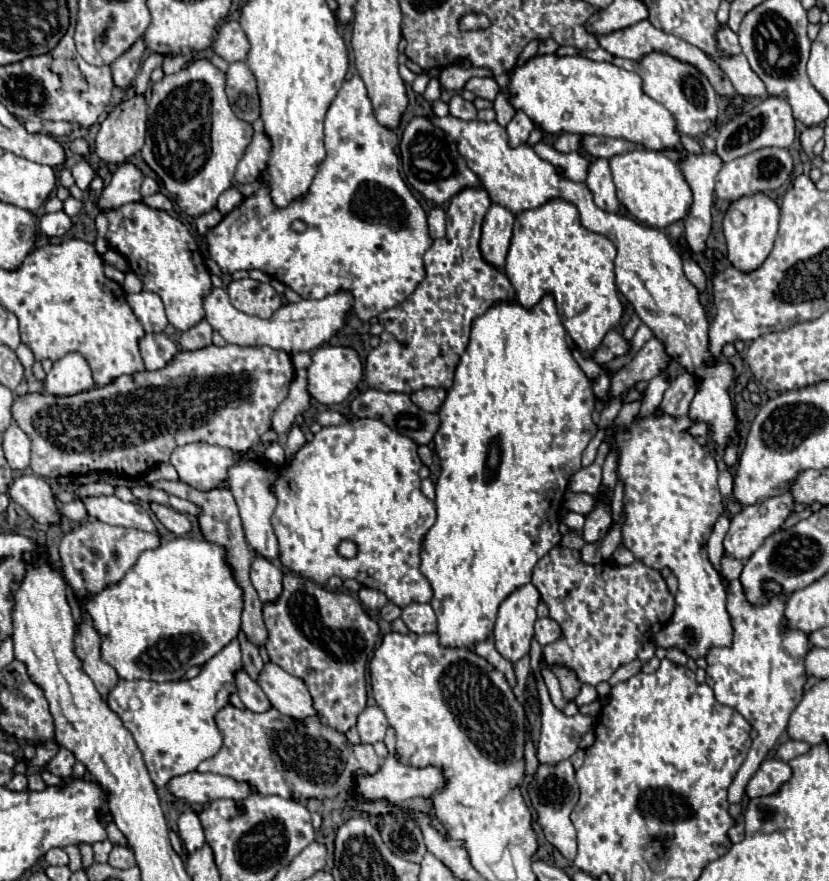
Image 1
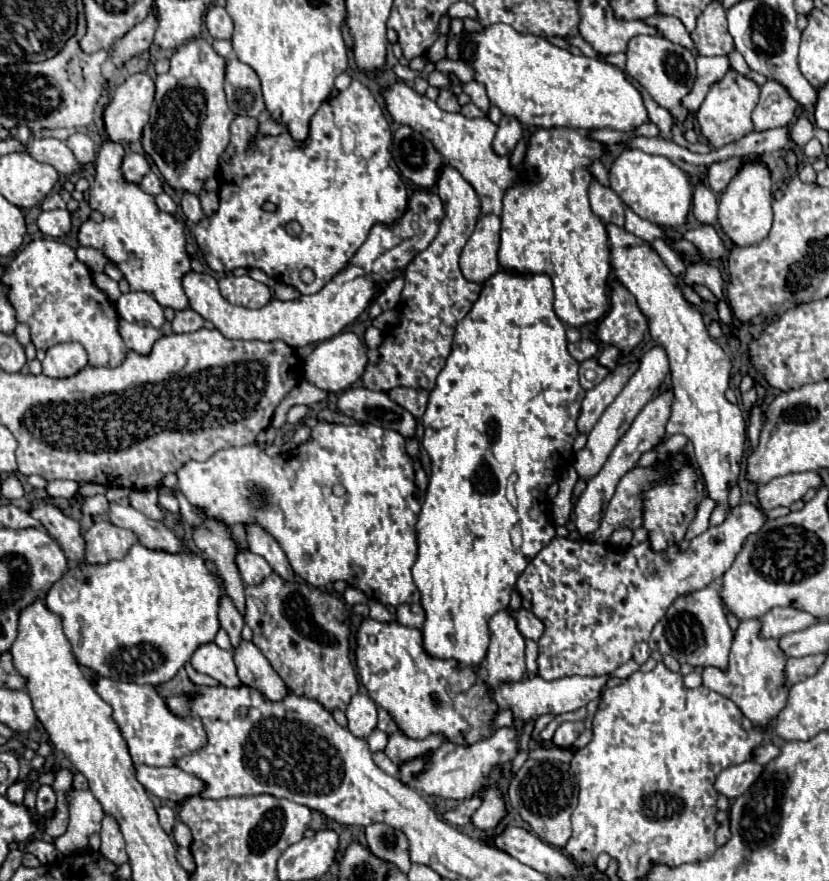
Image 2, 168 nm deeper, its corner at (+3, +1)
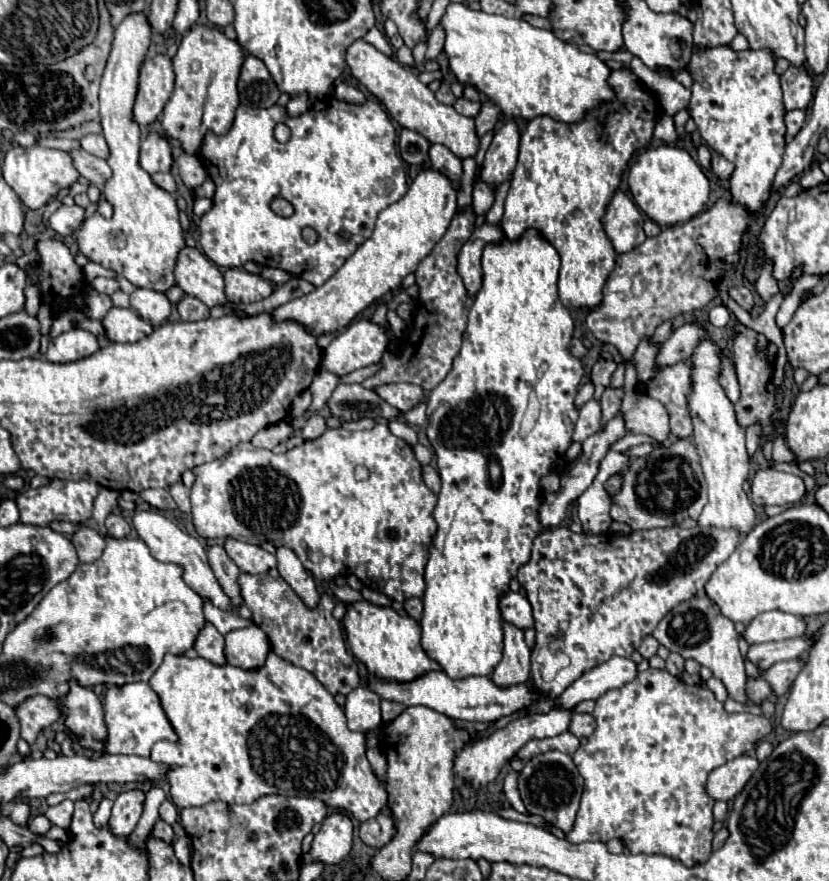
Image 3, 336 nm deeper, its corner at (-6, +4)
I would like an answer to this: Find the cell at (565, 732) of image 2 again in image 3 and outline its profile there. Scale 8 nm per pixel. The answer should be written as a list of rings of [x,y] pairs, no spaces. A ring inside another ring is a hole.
[[[573,714],[569,724],[571,734],[575,734],[577,738],[583,738],[583,736],[591,736],[593,730],[595,730],[595,720],[591,714]]]

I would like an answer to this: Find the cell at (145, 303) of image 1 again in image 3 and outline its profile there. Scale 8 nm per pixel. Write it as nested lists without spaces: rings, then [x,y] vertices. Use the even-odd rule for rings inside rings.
[[[137,288],[131,294],[131,310],[135,310],[145,322],[153,326],[163,324],[171,314],[171,302],[163,292],[155,292],[149,288]]]

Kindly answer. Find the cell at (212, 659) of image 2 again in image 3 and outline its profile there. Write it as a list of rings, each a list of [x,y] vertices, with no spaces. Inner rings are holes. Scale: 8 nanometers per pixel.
[[[205,622],[205,628],[201,628],[201,632],[197,634],[193,648],[199,652],[201,658],[211,660],[213,664],[225,664],[225,654],[223,654],[225,640],[217,632],[217,628],[213,628],[213,624]]]

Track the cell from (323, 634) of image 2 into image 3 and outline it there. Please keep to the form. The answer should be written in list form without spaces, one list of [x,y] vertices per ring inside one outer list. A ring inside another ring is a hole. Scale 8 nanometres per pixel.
[[[277,568],[251,576],[243,572],[237,580],[241,588],[241,598],[249,606],[255,624],[267,634],[271,648],[283,660],[309,670],[331,694],[349,694],[359,686],[359,670],[355,658],[347,652],[341,624],[331,616],[333,600],[321,594],[317,608],[309,610],[291,586],[279,576]]]

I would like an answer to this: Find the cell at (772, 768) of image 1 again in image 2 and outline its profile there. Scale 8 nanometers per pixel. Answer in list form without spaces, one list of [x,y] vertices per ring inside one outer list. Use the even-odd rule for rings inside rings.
[[[746,761],[746,763],[740,763],[740,765],[732,765],[718,775],[714,787],[716,787],[718,793],[726,795],[728,799],[736,799],[744,791],[748,791],[748,787],[752,787],[752,783],[760,777],[762,769],[764,767],[758,765],[756,761]]]

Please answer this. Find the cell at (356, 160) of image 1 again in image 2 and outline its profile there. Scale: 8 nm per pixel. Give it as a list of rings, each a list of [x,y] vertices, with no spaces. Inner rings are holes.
[[[352,81],[348,89],[320,105],[316,115],[310,119],[310,137],[304,147],[296,145],[288,133],[264,137],[250,145],[250,137],[256,129],[258,121],[252,117],[234,119],[230,127],[232,141],[220,159],[220,207],[214,215],[196,225],[196,243],[204,253],[208,267],[218,273],[230,273],[236,267],[258,267],[272,279],[296,287],[302,295],[314,295],[324,287],[324,283],[332,281],[340,271],[344,271],[344,267],[348,267],[348,259],[352,259],[356,247],[368,239],[372,223],[392,223],[392,219],[400,219],[400,215],[404,215],[404,207],[408,207],[406,185],[390,167],[390,125],[372,91],[364,83]],[[344,127],[354,133],[352,151],[342,147]],[[266,201],[274,203],[276,211],[264,211],[262,205]],[[288,221],[298,221],[302,225],[302,233],[298,237],[286,233],[284,227]],[[304,267],[312,269],[316,275],[310,285],[300,279]]]

